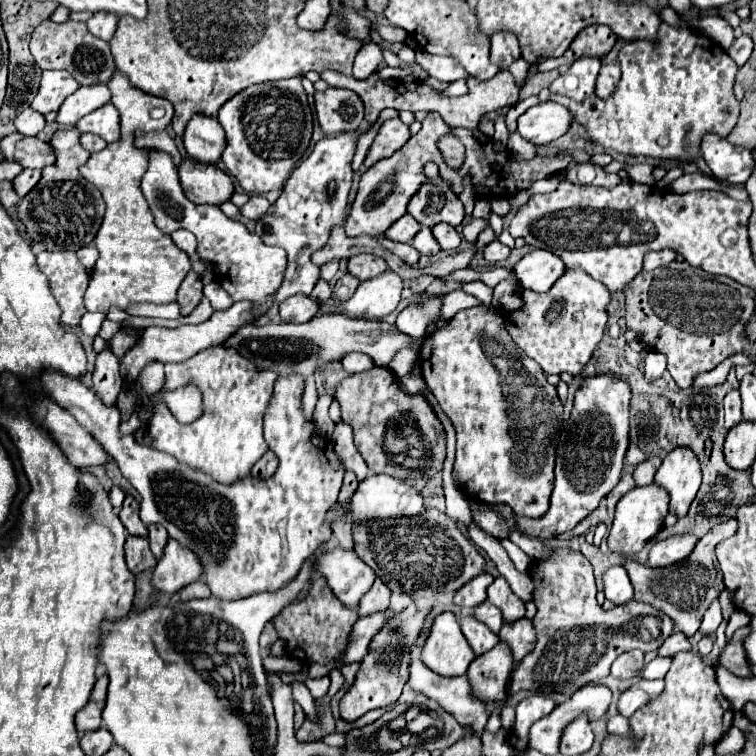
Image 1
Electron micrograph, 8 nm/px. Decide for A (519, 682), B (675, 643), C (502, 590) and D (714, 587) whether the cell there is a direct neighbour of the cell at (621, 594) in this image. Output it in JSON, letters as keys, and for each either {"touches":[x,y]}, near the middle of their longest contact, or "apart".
{"A":{"touches":[624,603]},"B":"apart","C":"apart","D":{"touches":[630,580]}}

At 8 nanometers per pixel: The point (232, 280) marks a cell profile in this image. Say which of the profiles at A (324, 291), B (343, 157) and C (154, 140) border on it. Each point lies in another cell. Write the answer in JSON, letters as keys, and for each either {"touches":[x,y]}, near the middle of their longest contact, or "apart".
{"A":"apart","B":{"touches":[283,269]},"C":{"touches":[166,153]}}

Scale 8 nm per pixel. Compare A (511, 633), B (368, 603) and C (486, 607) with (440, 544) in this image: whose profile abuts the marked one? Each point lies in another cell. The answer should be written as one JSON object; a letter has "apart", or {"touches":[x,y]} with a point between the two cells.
{"A":"apart","B":{"touches":[384,583]},"C":"apart"}

